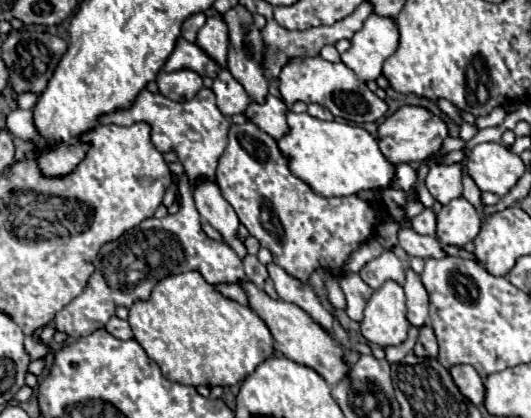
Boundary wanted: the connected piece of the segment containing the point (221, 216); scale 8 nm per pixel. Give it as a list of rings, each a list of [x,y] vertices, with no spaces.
[[[204,183],[204,187],[196,187],[196,209],[202,219],[206,219],[216,231],[220,231],[222,241],[234,249],[234,253],[244,259],[246,247],[244,241],[238,237],[238,217],[232,205],[222,197],[216,183]]]

